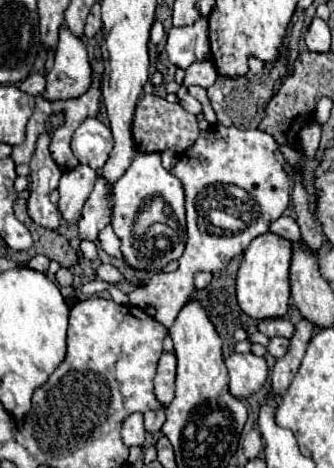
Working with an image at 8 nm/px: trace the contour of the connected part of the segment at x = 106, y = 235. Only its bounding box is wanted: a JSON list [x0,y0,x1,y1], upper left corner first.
[97,225,121,259]

